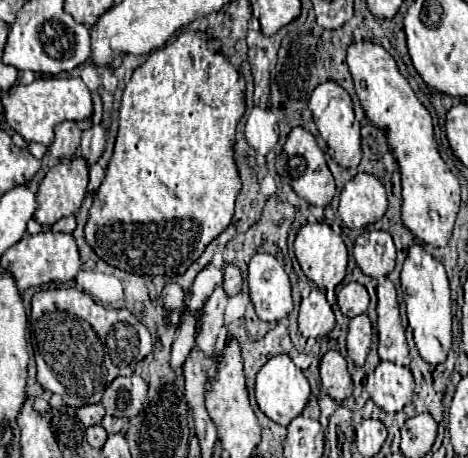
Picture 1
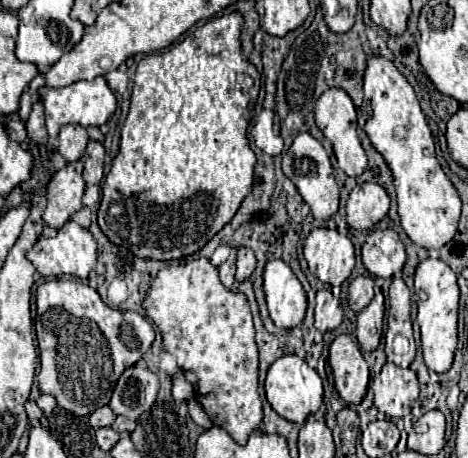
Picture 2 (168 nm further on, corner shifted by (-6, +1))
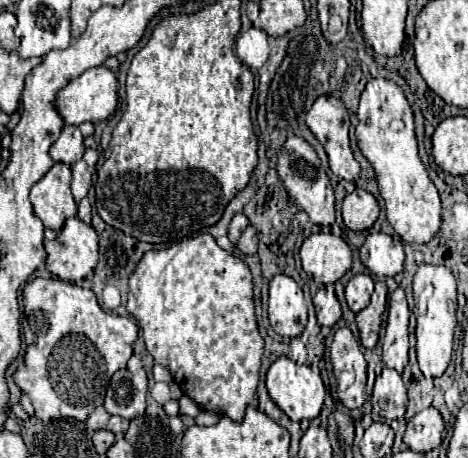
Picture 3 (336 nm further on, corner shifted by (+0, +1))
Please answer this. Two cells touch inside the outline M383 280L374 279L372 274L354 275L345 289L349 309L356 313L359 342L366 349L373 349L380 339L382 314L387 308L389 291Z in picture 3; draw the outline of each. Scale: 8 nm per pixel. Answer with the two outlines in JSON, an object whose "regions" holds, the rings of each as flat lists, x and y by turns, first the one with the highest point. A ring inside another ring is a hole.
{"regions":[[[359,273,354,275,345,289,345,297,349,309,358,314,371,301,371,295,375,289,375,279,372,274]],[[375,279,375,289,371,295,370,304,356,314,356,325,358,326,359,342,366,349,373,349,380,339,380,326,382,325,382,314,387,308,389,291,386,282]]]}

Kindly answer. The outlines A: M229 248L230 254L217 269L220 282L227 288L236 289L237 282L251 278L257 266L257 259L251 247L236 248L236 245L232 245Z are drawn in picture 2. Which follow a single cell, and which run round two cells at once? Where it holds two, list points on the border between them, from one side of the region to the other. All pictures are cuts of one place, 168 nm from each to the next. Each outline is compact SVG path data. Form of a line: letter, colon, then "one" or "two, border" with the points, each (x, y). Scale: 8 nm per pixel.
A: two, border (238, 248), (234, 273), (237, 281)

